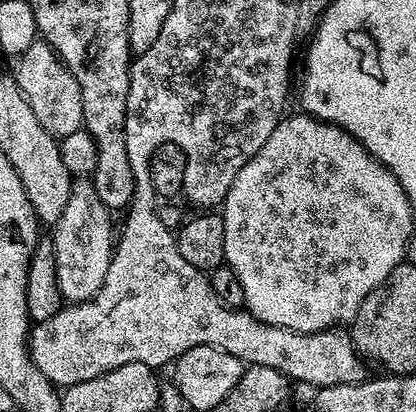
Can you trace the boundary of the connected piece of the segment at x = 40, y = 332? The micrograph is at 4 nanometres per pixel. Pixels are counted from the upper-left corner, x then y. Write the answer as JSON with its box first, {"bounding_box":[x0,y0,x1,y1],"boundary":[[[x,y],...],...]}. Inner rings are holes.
{"bounding_box":[28,164,366,388],"boundary":[[[145,164],[144,174],[136,174],[132,177],[132,180],[134,182],[132,203],[127,206],[126,213],[123,215],[123,217],[125,216],[124,227],[121,230],[119,227],[118,237],[115,239],[112,259],[110,260],[110,268],[106,268],[106,280],[102,280],[102,288],[98,288],[98,292],[90,300],[65,305],[57,314],[50,316],[50,320],[42,320],[31,327],[28,336],[28,355],[31,356],[33,364],[38,368],[38,372],[42,372],[42,376],[46,376],[46,380],[50,380],[53,386],[57,388],[67,388],[74,384],[82,384],[86,380],[94,380],[94,376],[102,376],[114,368],[122,368],[122,364],[146,364],[153,368],[161,368],[160,366],[166,365],[167,362],[168,365],[175,363],[177,358],[182,357],[186,352],[190,352],[190,348],[213,346],[214,348],[222,348],[226,352],[230,352],[230,356],[238,356],[240,361],[248,366],[274,368],[274,372],[282,372],[293,383],[305,382],[306,385],[312,386],[311,388],[333,386],[339,382],[365,381],[366,373],[364,374],[364,366],[366,367],[366,362],[362,355],[356,351],[355,346],[353,346],[351,333],[345,332],[340,328],[319,330],[313,334],[294,332],[293,330],[266,324],[254,317],[253,314],[248,313],[247,309],[232,309],[229,306],[225,306],[224,302],[215,294],[214,288],[211,287],[209,275],[205,271],[194,268],[194,264],[189,264],[182,257],[182,252],[178,252],[175,233],[171,229],[168,231],[167,224],[156,215],[158,195],[150,180],[150,164]]]}

